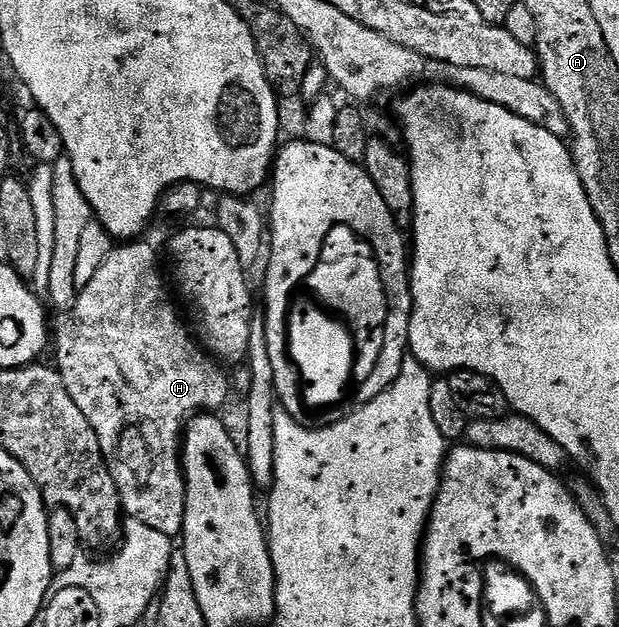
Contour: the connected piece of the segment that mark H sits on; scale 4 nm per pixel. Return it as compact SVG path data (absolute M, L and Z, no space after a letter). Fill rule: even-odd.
M127 241L122 245L112 246L109 257L101 261L101 269L93 273L89 285L80 290L77 305L62 316L59 328L53 331L53 351L55 347L54 366L59 372L61 381L65 381L65 389L69 389L69 397L77 401L77 409L89 417L89 425L93 425L93 433L97 433L97 441L101 445L101 453L109 465L109 473L117 485L117 493L123 502L124 512L130 518L141 521L141 525L149 525L149 529L157 529L157 533L165 533L172 537L183 534L186 513L186 481L184 479L183 460L181 458L181 436L187 424L200 413L215 413L227 406L233 395L233 383L222 371L224 368L200 344L196 336L187 332L183 319L177 308L171 304L171 295L167 292L167 283L163 280L163 271L159 268L159 255L143 241Z

